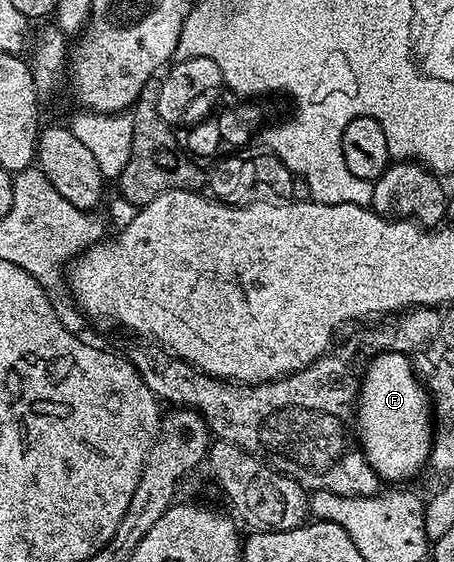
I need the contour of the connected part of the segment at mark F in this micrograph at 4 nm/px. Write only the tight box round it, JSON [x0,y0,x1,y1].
[355,352,434,481]

